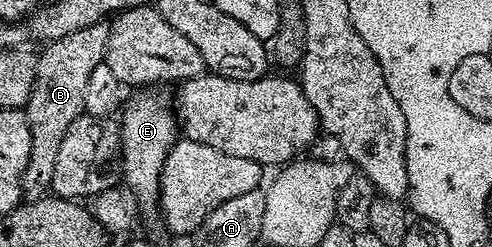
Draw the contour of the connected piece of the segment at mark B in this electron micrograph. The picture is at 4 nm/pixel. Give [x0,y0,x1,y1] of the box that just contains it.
[22,22,110,201]

